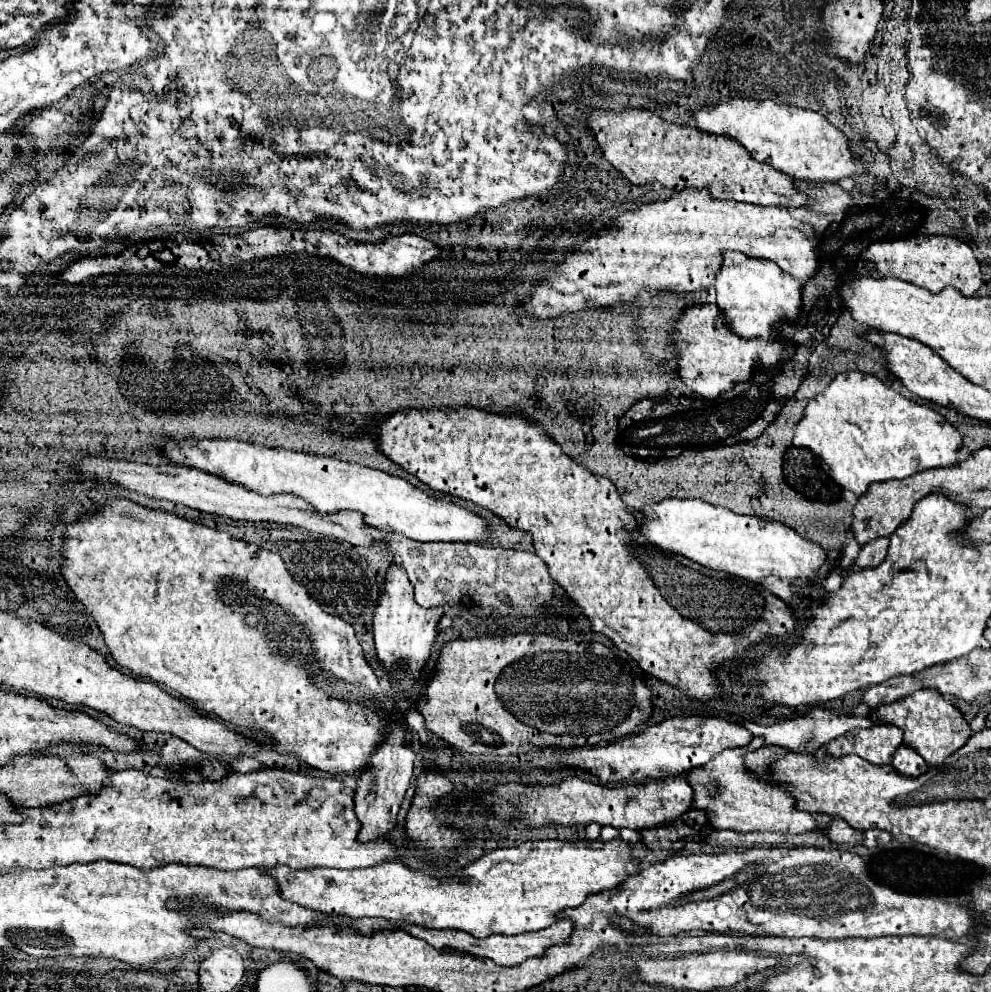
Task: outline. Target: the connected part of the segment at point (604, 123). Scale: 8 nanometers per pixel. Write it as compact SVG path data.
M626 109L622 113L614 111L594 111L586 115L586 127L594 135L602 155L610 165L614 165L630 183L634 185L646 185L658 181L660 185L672 189L672 191L682 191L682 189L708 189L714 199L734 199L734 201L744 201L744 203L758 203L758 205L776 205L776 207L804 207L808 197L796 191L792 185L792 179L774 167L766 163L758 163L750 157L750 153L738 145L732 137L726 135L712 135L704 133L700 129L690 129L690 127L680 127L664 121L662 117L654 115L652 111L646 109Z

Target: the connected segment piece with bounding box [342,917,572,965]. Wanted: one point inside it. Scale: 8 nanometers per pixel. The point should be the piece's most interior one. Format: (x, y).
(504, 950)

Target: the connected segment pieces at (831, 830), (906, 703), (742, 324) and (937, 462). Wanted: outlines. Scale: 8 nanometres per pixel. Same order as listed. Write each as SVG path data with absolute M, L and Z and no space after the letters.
M834 819L826 829L824 829L828 839L834 839L838 845L858 845L862 841L862 831L852 829L846 821Z
M920 689L918 693L902 697L900 701L882 705L870 717L874 721L892 723L892 725L900 727L904 731L904 743L908 747L912 747L916 753L920 753L930 767L942 765L942 761L950 753L958 751L962 745L966 745L968 737L972 735L970 725L966 723L960 709L956 709L950 701L946 701L936 689Z
M726 251L722 257L722 267L714 279L714 289L718 295L716 305L722 319L726 319L726 325L730 325L730 331L738 333L738 337L776 339L780 321L784 317L794 321L800 315L802 285L804 283L800 279L782 273L782 269L772 261L750 259L738 251Z
M844 371L834 377L834 381L808 401L804 417L794 429L792 445L808 447L822 459L825 471L840 487L854 491L856 495L866 493L872 481L888 481L910 477L918 471L932 467L946 467L958 463L958 447L962 443L960 433L934 409L918 405L900 393L886 387L880 379L866 375L862 371Z

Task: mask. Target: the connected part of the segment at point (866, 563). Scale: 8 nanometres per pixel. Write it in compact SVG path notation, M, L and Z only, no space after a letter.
M876 537L874 541L868 541L866 545L862 545L858 557L854 559L856 567L878 567L888 553L888 539L886 537Z

